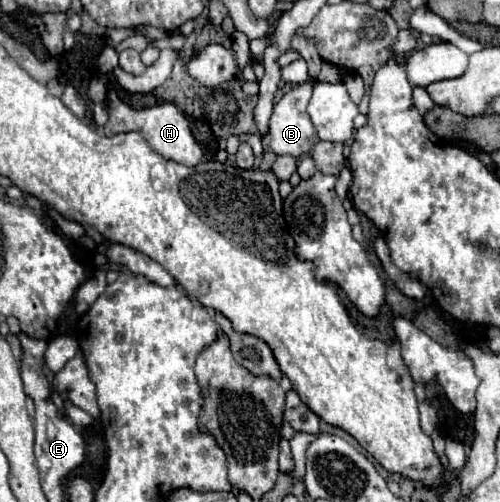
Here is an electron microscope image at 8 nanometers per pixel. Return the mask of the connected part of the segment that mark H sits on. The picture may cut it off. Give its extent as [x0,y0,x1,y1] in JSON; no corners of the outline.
[105,89,204,167]

